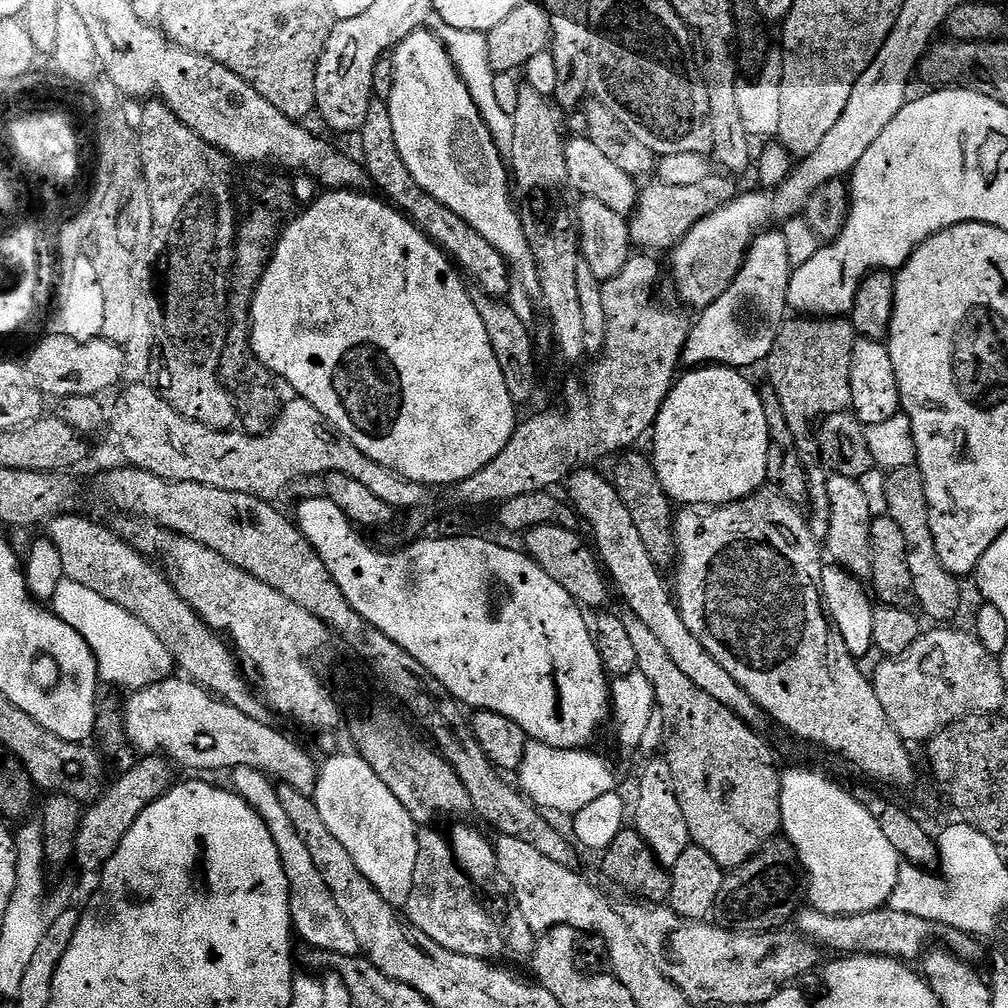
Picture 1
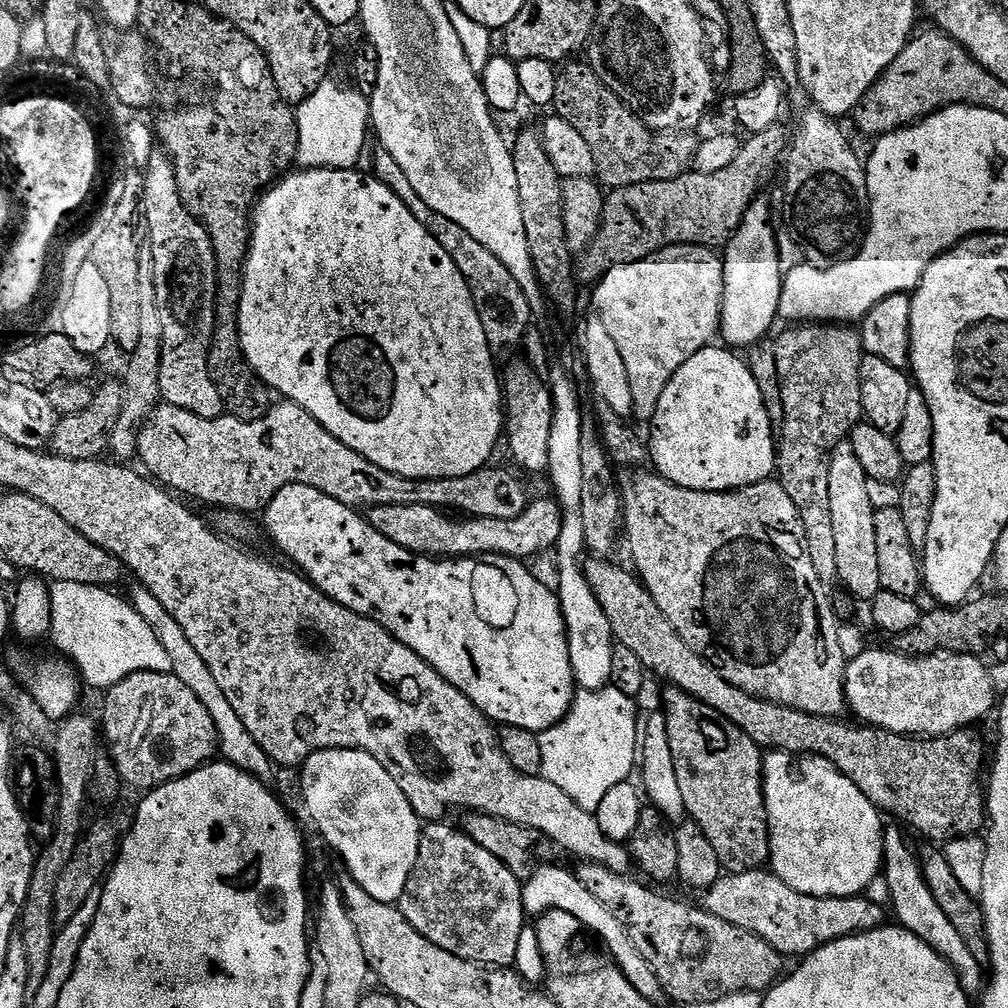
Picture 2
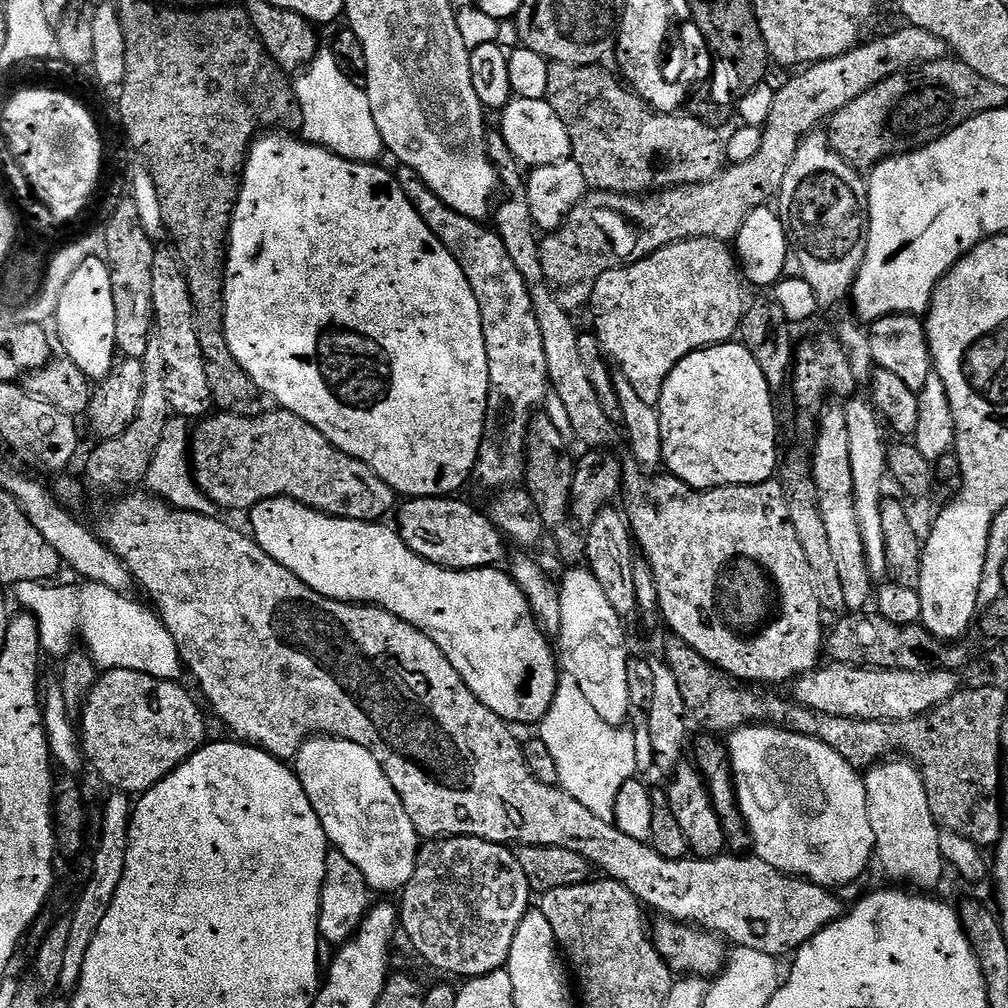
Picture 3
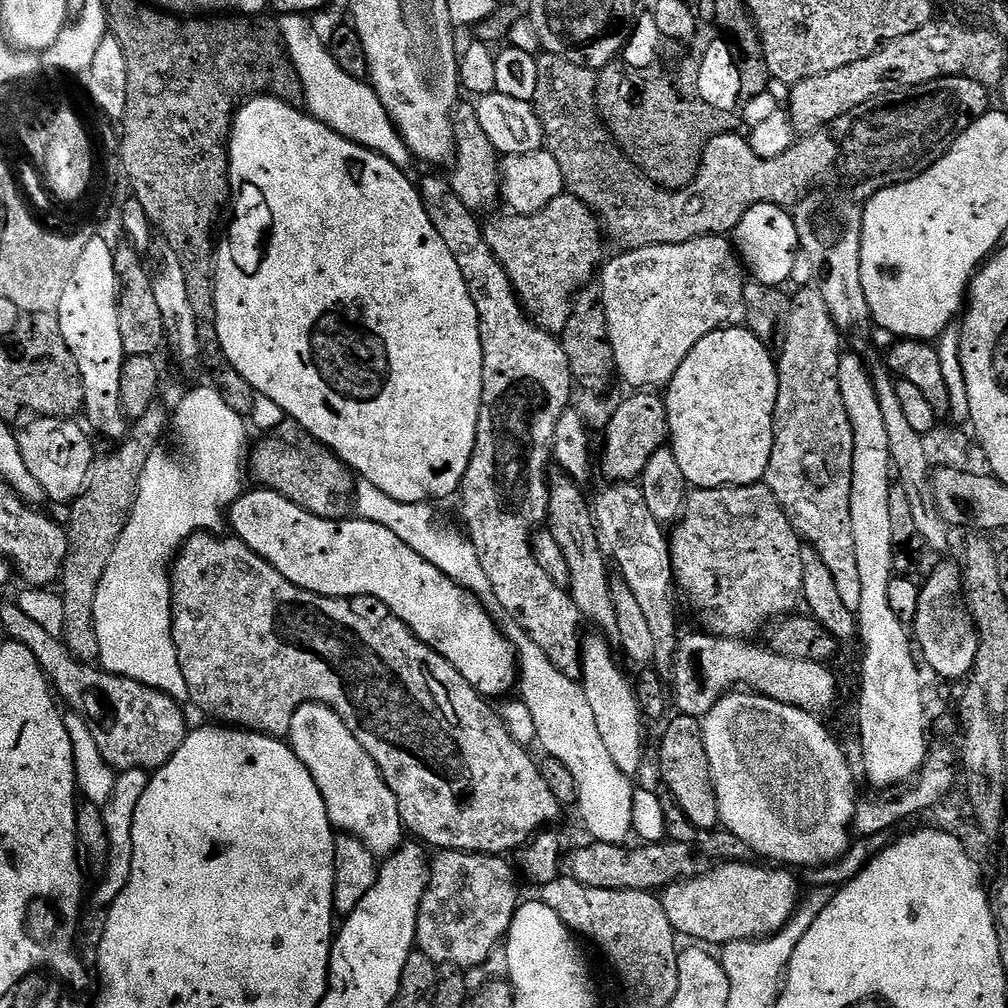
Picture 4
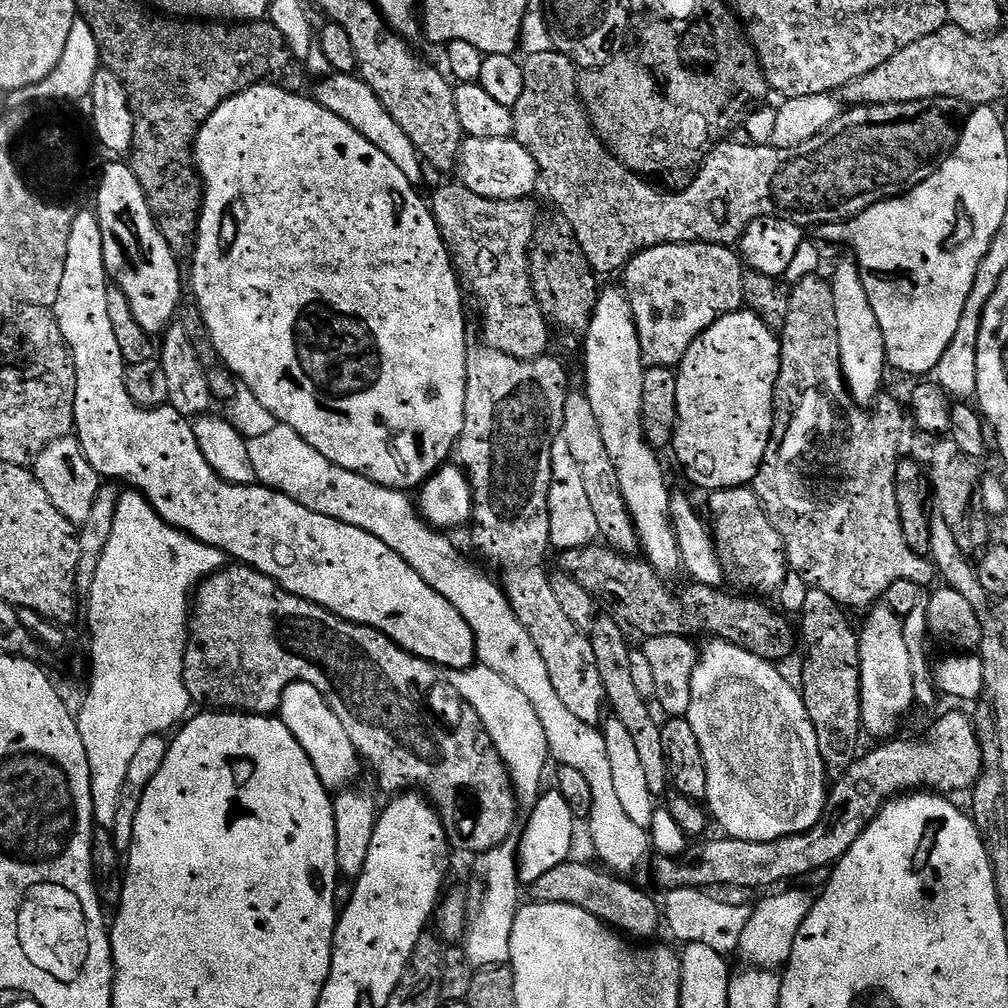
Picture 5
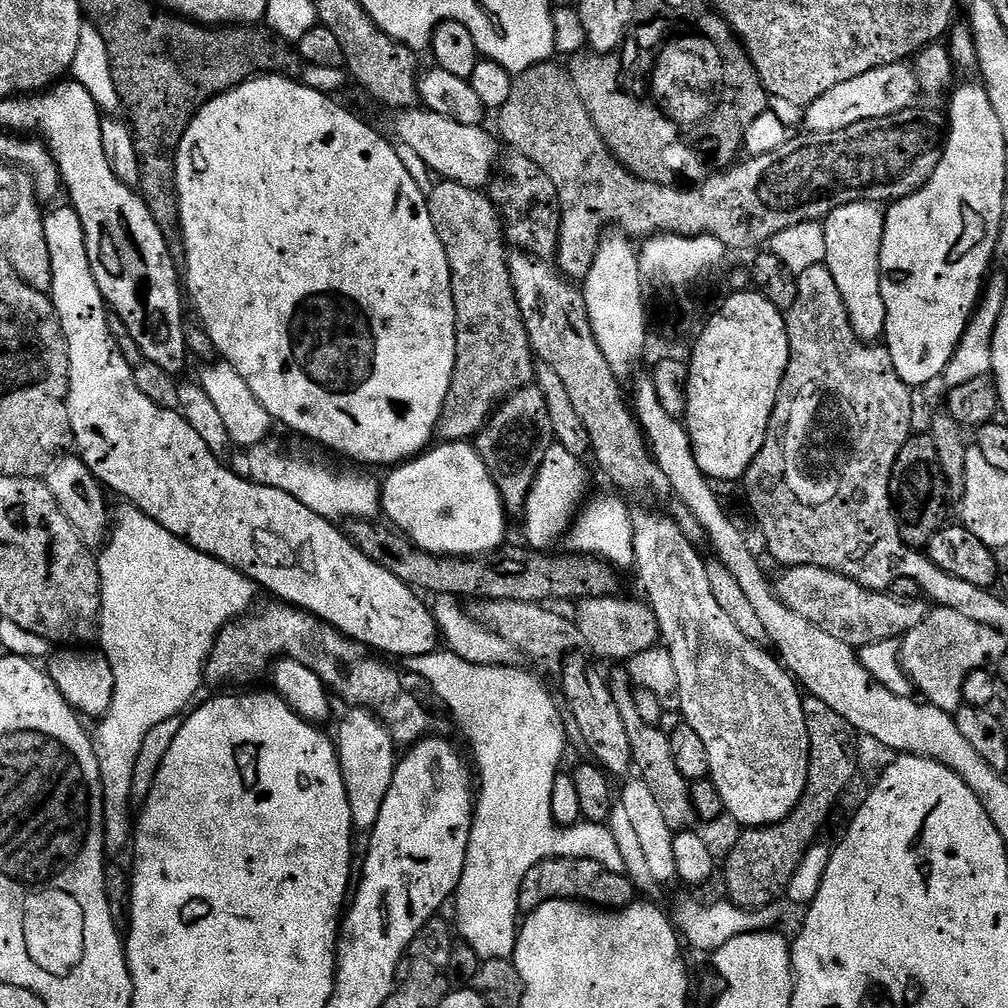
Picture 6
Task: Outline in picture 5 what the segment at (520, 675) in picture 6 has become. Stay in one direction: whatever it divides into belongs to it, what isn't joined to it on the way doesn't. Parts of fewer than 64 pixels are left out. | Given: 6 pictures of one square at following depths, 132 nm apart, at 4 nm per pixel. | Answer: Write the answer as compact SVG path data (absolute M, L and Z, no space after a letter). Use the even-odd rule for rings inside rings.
M483 666L449 671L447 676L453 690L465 700L463 703L467 707L475 710L486 734L490 734L502 762L508 768L519 803L534 805L542 792L540 783L544 780L544 763L549 763L550 753L546 730L542 730L542 722L530 704L530 698L502 678L502 674L494 674L494 670ZM510 838L488 852L479 853L476 868L484 879L484 901L480 904L480 917L471 921L462 950L468 956L473 969L498 968L510 961L510 938L514 930L514 918L522 907L522 885L517 868L517 841Z

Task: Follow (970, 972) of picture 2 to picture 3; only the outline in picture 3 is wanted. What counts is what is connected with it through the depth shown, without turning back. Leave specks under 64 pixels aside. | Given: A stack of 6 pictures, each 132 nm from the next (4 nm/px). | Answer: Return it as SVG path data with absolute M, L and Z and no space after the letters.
M892 758L881 762L869 769L863 777L866 786L866 802L870 814L870 830L874 830L875 863L880 863L880 868L892 880L897 880L897 885L907 886L912 890L932 890L940 884L940 879L946 873L944 855L940 845L941 827L936 823L934 814L930 810L930 798L926 786L920 777L916 765L904 758Z

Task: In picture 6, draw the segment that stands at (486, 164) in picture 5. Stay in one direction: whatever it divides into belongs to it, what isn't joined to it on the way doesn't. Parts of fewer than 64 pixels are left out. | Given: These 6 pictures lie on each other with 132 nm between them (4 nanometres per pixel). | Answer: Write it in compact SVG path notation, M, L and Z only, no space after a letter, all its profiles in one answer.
M420 106L397 111L395 116L395 139L410 146L410 150L414 150L414 154L418 154L418 158L422 158L422 162L426 162L428 169L437 177L477 190L483 189L492 180L498 168L496 155L501 145L495 135L492 137L487 132L487 127L478 124L462 126L462 122L454 122L454 118L442 118L442 114L434 114Z

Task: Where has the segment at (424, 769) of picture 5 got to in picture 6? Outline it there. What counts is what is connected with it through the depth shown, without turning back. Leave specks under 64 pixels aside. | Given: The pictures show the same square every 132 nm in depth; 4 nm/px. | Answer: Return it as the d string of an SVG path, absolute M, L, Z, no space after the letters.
M283 602L271 603L261 612L256 610L238 616L220 629L204 666L204 679L209 685L217 684L220 687L217 689L224 690L227 684L252 684L263 674L264 667L266 672L277 658L297 660L302 666L310 666L310 670L322 678L324 687L333 697L341 696L352 708L366 708L379 714L397 745L419 744L429 735L428 716L423 706L412 704L411 698L404 696L404 684L387 659L343 636L337 628L330 627L311 612Z

